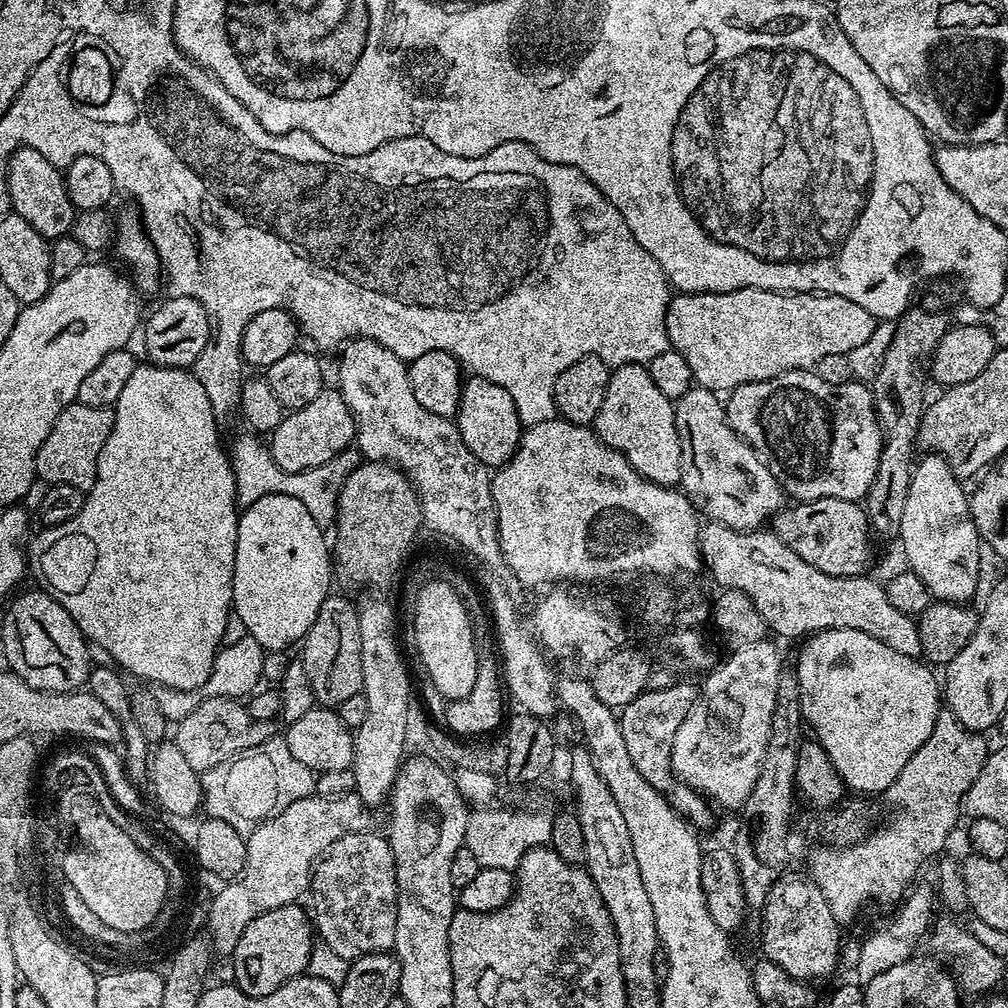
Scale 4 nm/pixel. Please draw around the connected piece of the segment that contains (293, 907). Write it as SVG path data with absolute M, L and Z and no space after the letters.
M299 903L278 906L278 910L270 910L246 926L242 938L238 938L238 946L230 953L231 979L236 987L251 996L265 996L274 994L278 986L294 977L307 973L314 943L314 924L309 913L304 913L300 907Z

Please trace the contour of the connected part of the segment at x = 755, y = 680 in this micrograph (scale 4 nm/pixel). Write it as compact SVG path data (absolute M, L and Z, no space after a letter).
M768 638L754 642L754 646L737 648L729 656L732 657L721 664L719 661L705 675L709 676L705 678L704 685L699 685L696 703L676 731L676 740L672 743L672 771L681 784L687 784L713 805L721 804L724 808L740 810L754 790L759 768L766 757L782 663L779 650Z

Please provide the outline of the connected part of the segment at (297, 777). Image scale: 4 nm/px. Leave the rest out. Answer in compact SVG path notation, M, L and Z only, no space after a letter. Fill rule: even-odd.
M273 738L262 742L262 746L254 746L250 750L241 752L232 757L231 760L226 764L219 764L216 768L212 769L211 772L207 773L203 777L203 801L202 808L208 816L214 818L222 818L222 822L230 822L237 826L244 826L244 818L250 818L250 826L256 825L256 816L246 816L242 814L234 800L232 800L232 770L236 764L240 762L248 762L256 758L256 780L260 776L260 794L264 794L264 790L268 786L274 784L274 776L272 776L272 770L276 772L276 800L270 808L270 815L276 816L282 810L286 810L286 806L290 806L290 802L298 802L298 798L306 798L307 796L313 795L317 791L316 780L318 780L317 773L309 770L306 766L302 766L302 762L298 762L298 758L294 758L294 754L290 754L290 746L288 745L287 739L284 738ZM206 810L206 811L205 811Z

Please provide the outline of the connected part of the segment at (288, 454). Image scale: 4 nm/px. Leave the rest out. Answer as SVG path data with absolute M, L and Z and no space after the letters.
M325 390L318 394L318 398L314 398L314 402L310 402L310 406L302 406L289 411L282 423L270 433L272 457L282 470L305 472L311 468L320 468L326 462L330 462L333 456L339 456L345 448L353 443L355 435L356 427L352 421L352 415L348 413L346 402L340 397L339 391Z

